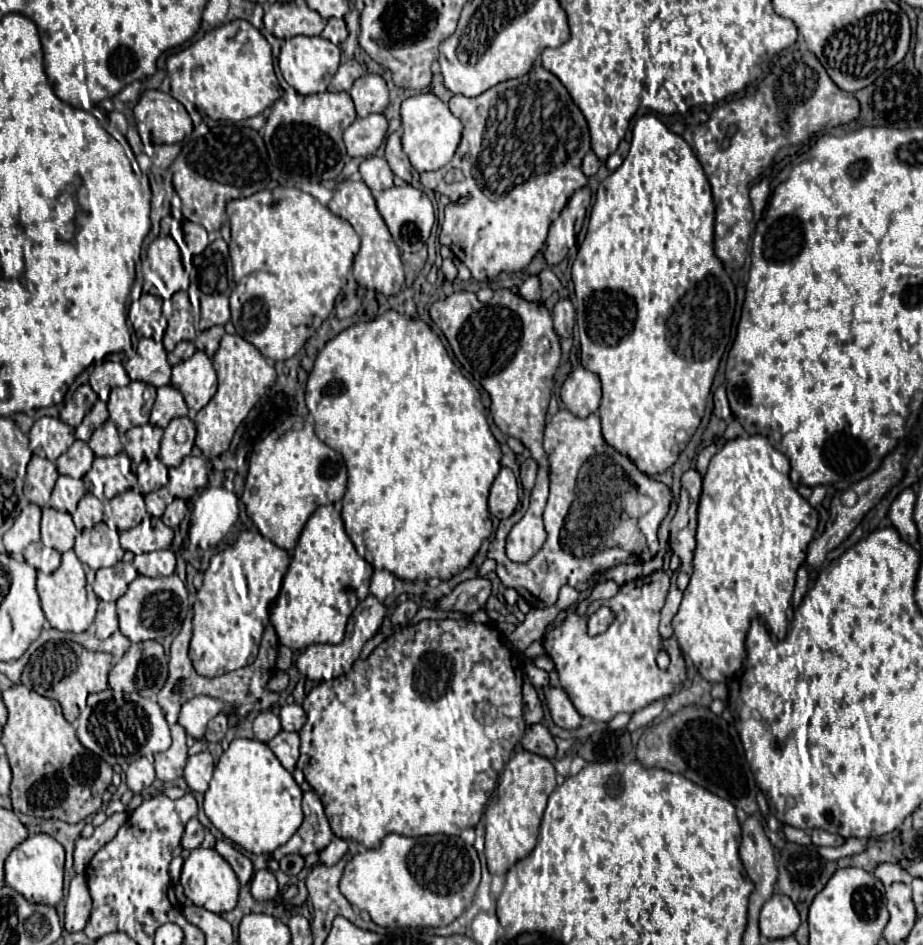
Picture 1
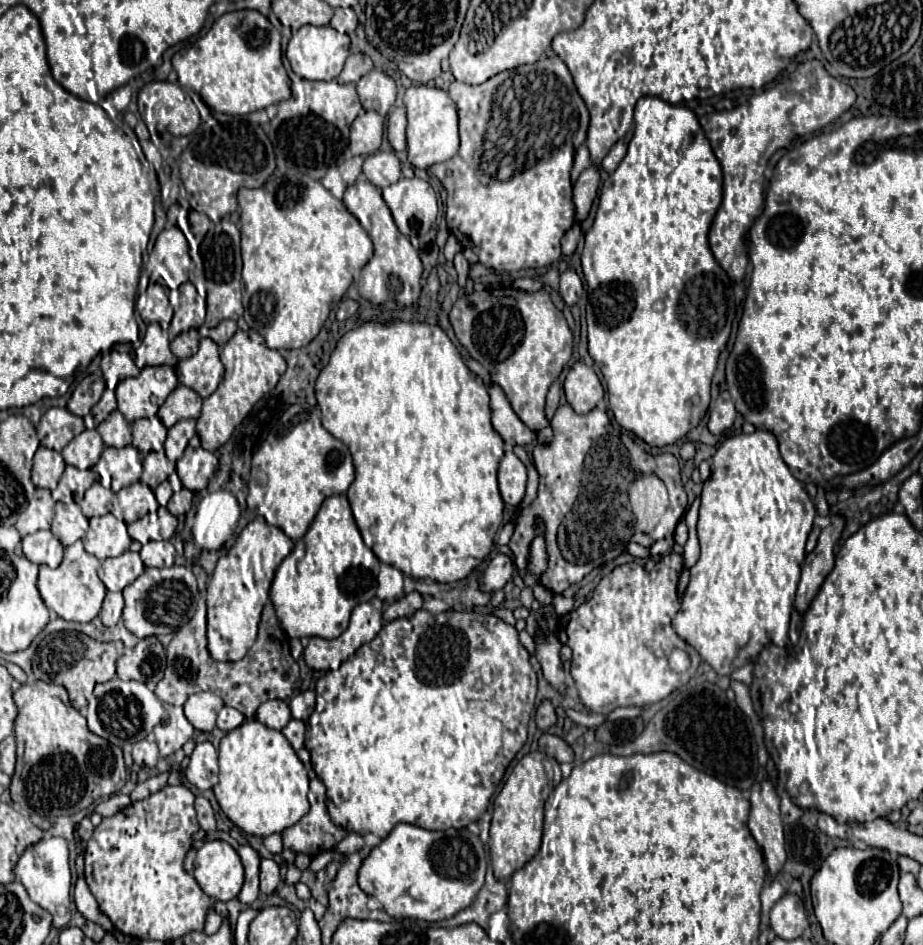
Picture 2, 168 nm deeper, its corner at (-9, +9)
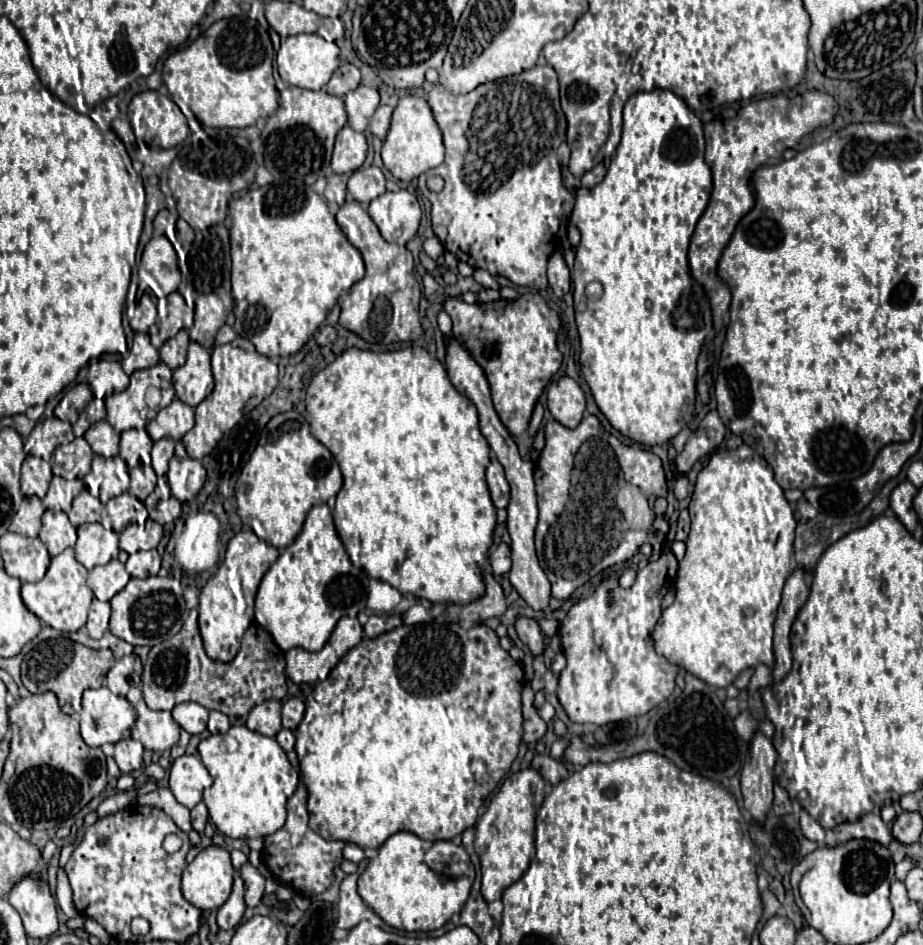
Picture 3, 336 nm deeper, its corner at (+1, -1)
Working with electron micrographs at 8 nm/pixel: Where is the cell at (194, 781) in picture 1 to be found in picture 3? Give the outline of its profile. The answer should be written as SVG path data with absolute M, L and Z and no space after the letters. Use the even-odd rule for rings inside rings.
M183 754L175 758L169 768L169 790L187 808L201 802L203 790L209 788L211 782L213 780L199 756Z

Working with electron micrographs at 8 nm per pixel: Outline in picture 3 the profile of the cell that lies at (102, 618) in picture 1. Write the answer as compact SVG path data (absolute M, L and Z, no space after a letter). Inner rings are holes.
M97 598L93 600L89 608L89 620L87 620L87 632L91 638L101 638L105 630L109 628L109 602L99 602Z

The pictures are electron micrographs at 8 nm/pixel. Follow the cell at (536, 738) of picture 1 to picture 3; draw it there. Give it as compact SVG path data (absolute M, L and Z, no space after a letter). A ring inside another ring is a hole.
M537 754L533 758L533 768L543 776L543 780L551 786L559 784L561 780L567 778L567 768L565 764L561 764L561 760L553 760L551 756L541 756Z

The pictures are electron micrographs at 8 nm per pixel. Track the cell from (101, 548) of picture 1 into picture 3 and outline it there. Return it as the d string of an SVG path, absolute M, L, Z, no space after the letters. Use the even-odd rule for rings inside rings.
M100 523L79 526L77 536L75 560L81 562L87 570L99 564L107 564L119 554L117 534L113 530L105 530Z

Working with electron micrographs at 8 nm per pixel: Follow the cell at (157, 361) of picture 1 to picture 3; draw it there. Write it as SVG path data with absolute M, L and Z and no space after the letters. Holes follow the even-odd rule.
M136 333L129 353L123 358L121 364L126 374L133 374L135 370L151 368L157 362L159 362L159 352L157 348L151 346L149 336L144 333Z

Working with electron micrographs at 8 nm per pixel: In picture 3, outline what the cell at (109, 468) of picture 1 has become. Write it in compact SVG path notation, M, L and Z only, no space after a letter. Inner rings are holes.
M96 456L91 464L90 473L84 477L84 489L97 497L102 504L111 498L127 492L129 488L128 466L119 458Z

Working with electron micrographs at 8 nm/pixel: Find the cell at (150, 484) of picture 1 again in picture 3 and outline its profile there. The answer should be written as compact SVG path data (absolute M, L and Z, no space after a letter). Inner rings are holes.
M133 468L131 472L131 486L129 486L129 494L137 496L141 502L153 492L157 482L157 476L153 472L153 468Z

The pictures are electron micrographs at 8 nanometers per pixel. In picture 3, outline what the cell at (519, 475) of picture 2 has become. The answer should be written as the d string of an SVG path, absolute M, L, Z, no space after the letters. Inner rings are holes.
M491 454L491 464L487 468L487 484L489 484L489 492L491 492L491 500L493 500L495 508L507 508L507 504L509 504L509 484L507 484L503 466L495 458L495 454Z

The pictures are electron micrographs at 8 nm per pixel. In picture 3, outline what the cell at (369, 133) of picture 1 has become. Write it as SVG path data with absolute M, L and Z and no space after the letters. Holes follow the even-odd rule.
M345 126L335 140L331 168L335 174L351 174L357 168L361 168L361 164L365 162L365 154L367 154L365 134Z

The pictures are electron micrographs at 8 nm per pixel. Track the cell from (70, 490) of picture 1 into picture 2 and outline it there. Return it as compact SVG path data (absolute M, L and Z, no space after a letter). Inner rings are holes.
M67 466L57 490L53 492L53 498L61 502L81 502L85 490L93 482L95 482L95 474L91 470L79 470L75 466Z

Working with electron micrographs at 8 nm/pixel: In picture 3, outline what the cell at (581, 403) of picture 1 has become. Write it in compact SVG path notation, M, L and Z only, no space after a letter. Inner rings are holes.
M563 376L557 382L551 382L547 388L547 408L551 416L567 428L575 428L585 412L585 396L579 384Z

